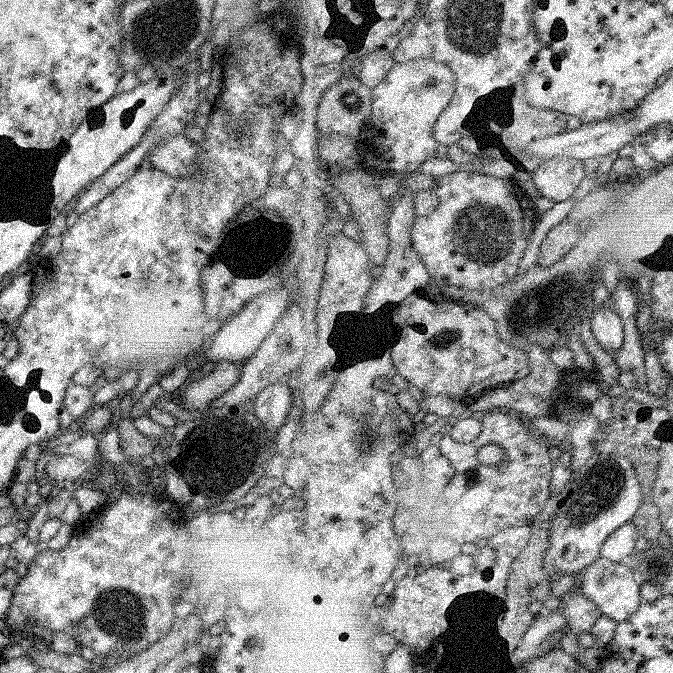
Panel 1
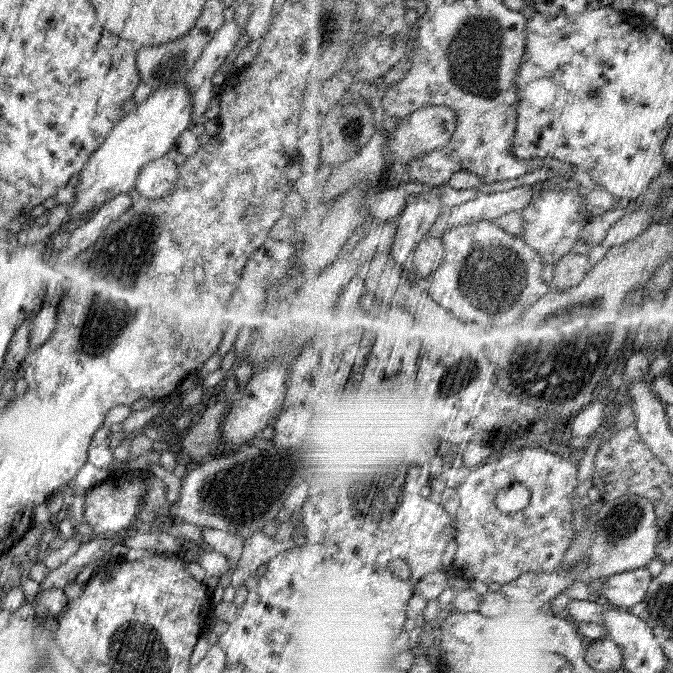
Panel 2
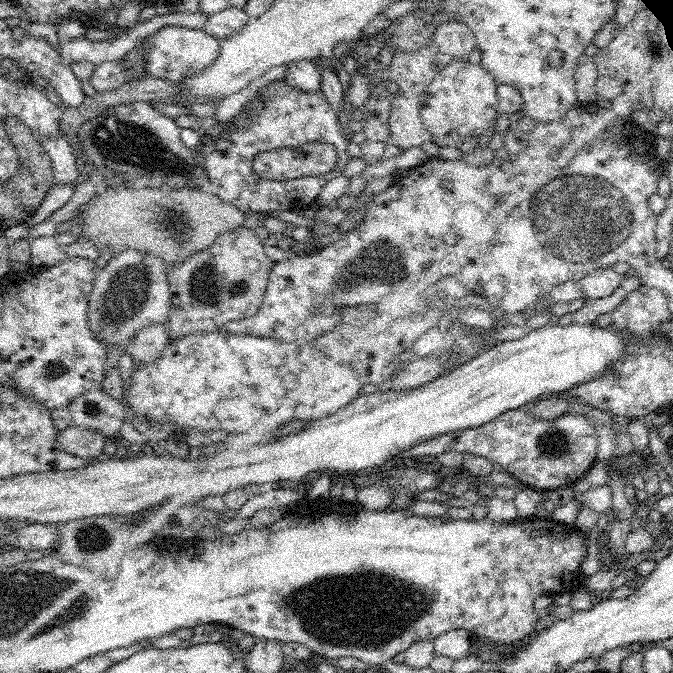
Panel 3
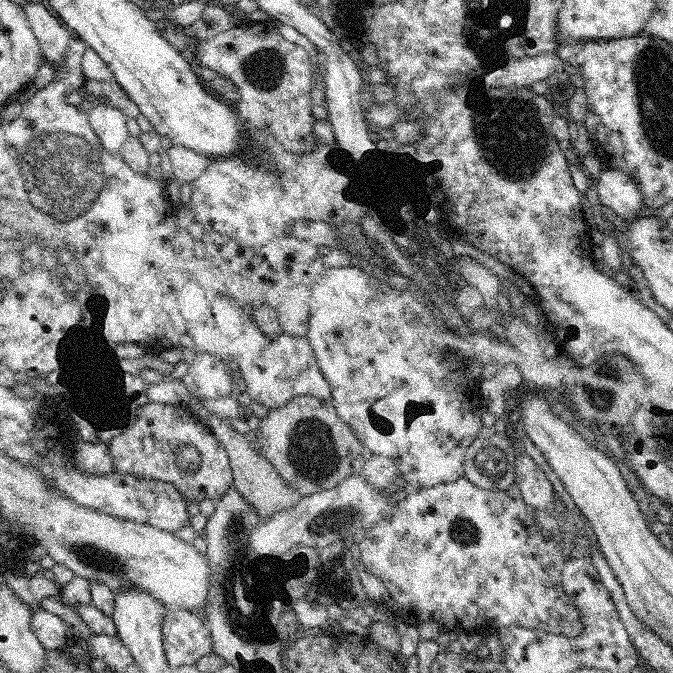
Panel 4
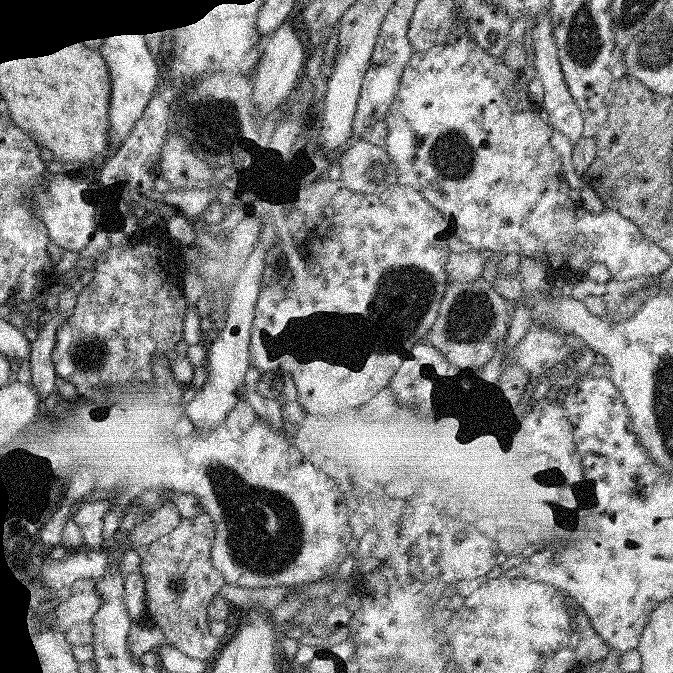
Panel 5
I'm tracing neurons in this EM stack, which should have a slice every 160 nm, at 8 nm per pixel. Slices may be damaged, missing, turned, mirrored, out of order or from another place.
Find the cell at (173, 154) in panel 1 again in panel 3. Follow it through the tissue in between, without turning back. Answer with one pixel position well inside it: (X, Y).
(266, 660)

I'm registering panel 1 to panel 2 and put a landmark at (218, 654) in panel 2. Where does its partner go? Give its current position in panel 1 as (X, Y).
(201, 614)

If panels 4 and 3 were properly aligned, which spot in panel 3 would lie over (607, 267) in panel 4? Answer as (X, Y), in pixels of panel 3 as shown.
(203, 628)

